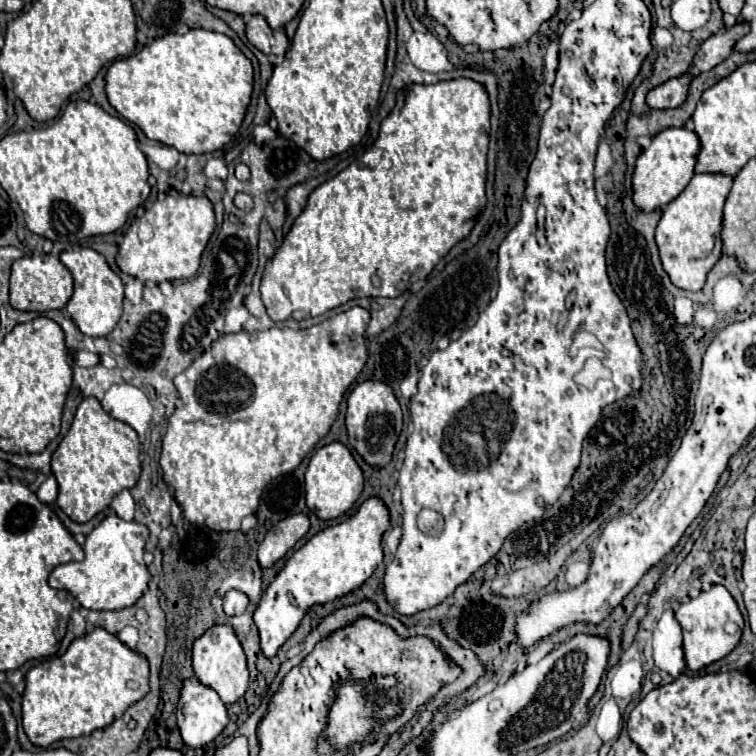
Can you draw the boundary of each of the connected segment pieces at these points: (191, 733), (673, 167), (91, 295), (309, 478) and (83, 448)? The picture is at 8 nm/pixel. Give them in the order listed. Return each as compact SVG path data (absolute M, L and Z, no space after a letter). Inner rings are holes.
M196 680L184 682L176 716L182 740L190 748L210 744L228 726L228 712L220 696Z
M670 126L670 128L660 130L652 138L652 144L644 148L636 160L634 178L632 178L634 204L644 212L652 212L672 202L692 180L698 152L700 152L700 138L694 130L688 130L686 126L680 126L680 128Z
M92 248L62 252L60 260L74 276L74 294L66 304L66 312L78 324L82 334L92 336L92 338L108 336L116 328L116 324L122 316L124 284L122 284L120 276L108 266L106 258Z
M340 442L326 444L312 456L306 470L306 506L320 520L334 520L354 506L354 502L362 494L362 484L364 484L362 470L352 458L350 450Z
M88 396L78 406L68 434L52 454L52 472L60 488L58 506L72 520L84 524L102 512L120 490L136 486L142 472L138 434L132 426L104 412L94 396Z

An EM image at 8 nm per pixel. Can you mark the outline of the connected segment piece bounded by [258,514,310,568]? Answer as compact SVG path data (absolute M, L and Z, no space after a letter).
M294 514L280 520L264 538L258 548L258 564L260 568L274 566L292 546L308 532L310 522L306 514Z

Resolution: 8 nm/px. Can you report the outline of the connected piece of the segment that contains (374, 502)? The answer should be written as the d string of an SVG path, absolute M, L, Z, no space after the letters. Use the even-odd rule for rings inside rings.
M370 498L352 518L318 532L290 556L286 566L264 590L254 612L254 622L260 632L260 648L266 658L274 658L278 654L280 646L296 632L302 618L314 604L326 604L342 598L358 590L374 574L376 566L382 562L380 538L388 526L388 508L382 500Z

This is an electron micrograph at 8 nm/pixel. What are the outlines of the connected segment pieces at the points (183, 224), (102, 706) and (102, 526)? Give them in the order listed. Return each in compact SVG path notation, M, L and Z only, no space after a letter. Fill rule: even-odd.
M166 196L130 224L118 248L116 264L122 272L144 284L160 284L164 280L192 278L200 268L202 252L216 228L212 202L206 196ZM144 232L144 234L142 234Z
M94 628L90 634L74 638L70 648L62 656L48 658L26 674L26 690L22 696L24 730L34 746L48 748L58 740L78 738L98 728L106 728L116 718L120 718L128 706L146 696L148 676L150 666L146 656L130 650L126 644L122 644L114 634L106 632L104 628Z
M106 516L84 544L84 560L60 564L50 574L50 586L70 592L80 606L90 610L120 610L132 606L148 588L148 568L142 560L148 528L138 522L126 522L120 516Z

